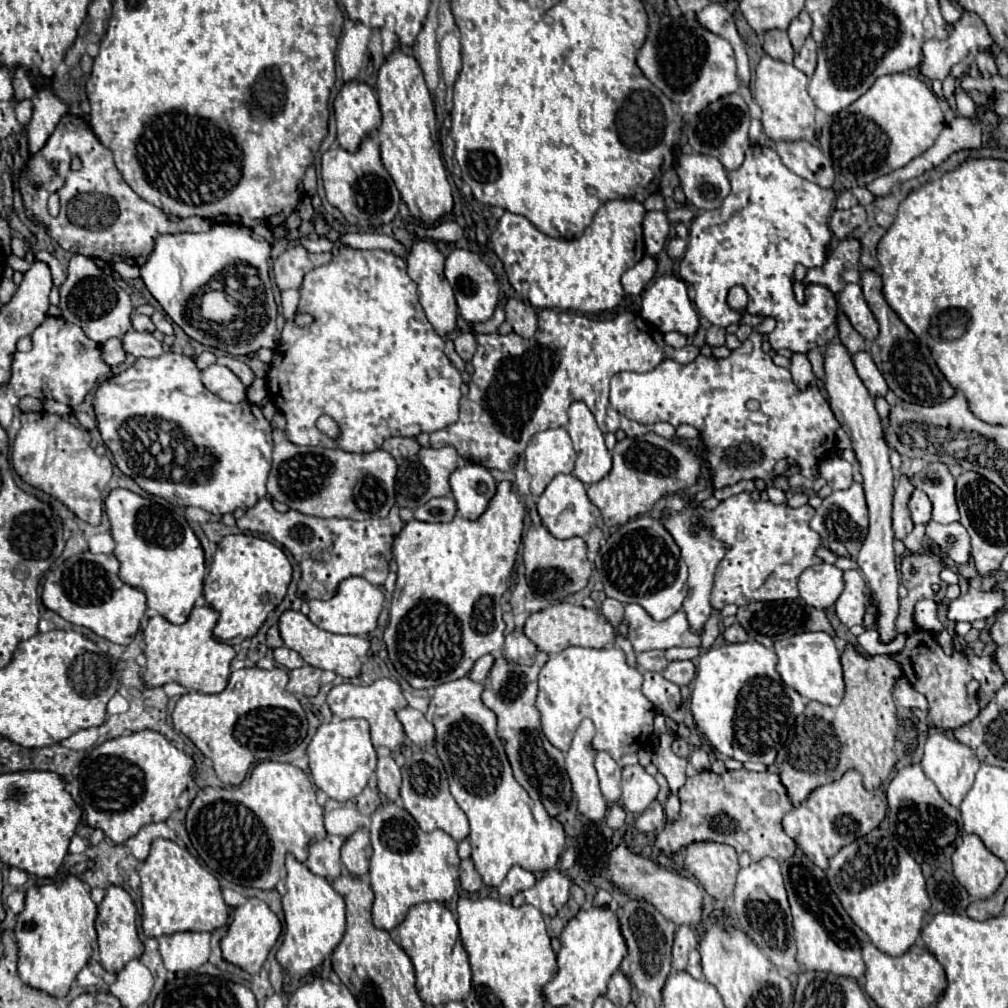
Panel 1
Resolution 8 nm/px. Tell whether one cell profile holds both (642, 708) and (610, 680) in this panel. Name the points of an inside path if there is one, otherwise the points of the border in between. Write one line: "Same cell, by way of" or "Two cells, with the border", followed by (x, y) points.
Same cell, by way of (616, 695)

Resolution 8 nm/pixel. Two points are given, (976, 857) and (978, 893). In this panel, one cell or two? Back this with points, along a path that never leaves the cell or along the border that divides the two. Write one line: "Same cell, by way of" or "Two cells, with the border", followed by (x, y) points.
Same cell, by way of (973, 884)

